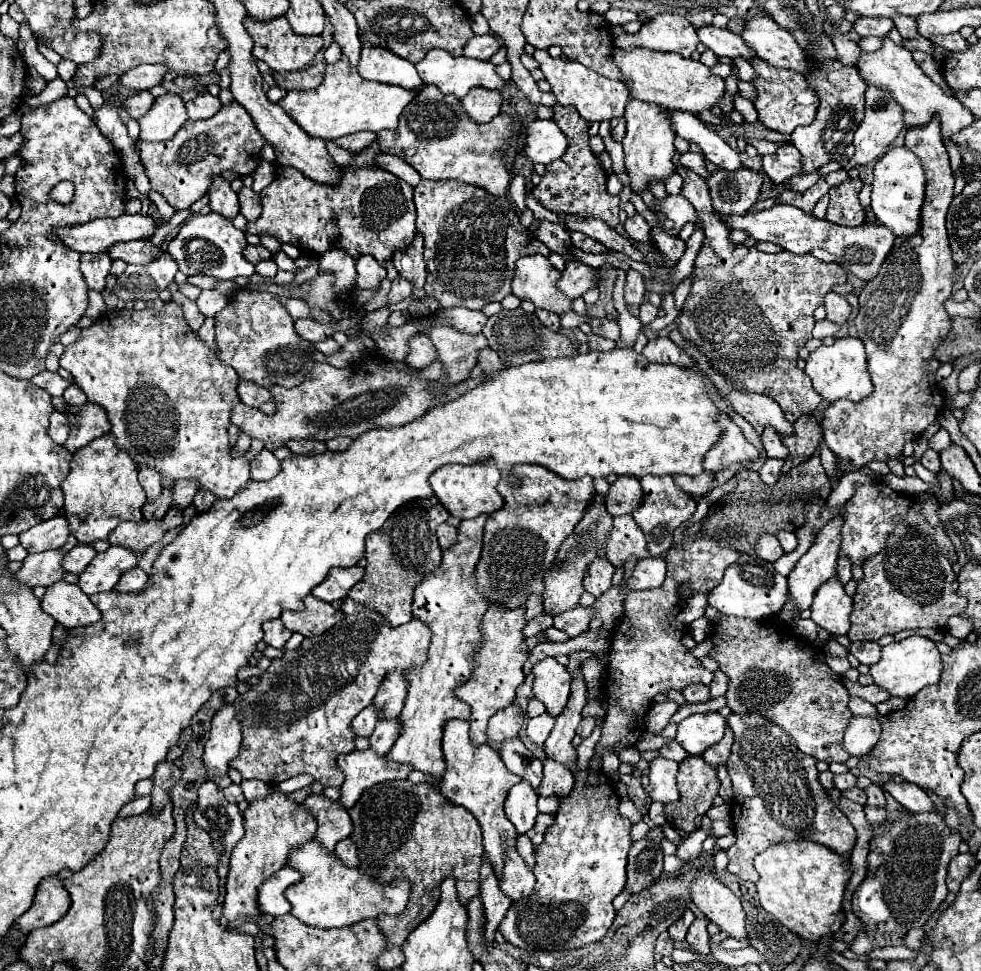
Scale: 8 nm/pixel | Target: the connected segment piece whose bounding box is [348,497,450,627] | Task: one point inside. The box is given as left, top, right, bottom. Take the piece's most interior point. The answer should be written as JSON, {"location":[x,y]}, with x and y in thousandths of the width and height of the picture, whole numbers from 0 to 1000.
{"location":[412,567]}

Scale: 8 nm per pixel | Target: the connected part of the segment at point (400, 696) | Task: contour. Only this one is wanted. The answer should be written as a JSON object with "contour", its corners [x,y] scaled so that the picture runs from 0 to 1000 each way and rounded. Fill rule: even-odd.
{"contour":[[[396,693],[396,699],[389,701],[379,726],[387,732],[387,740],[402,740],[408,736],[412,726],[412,693]]]}

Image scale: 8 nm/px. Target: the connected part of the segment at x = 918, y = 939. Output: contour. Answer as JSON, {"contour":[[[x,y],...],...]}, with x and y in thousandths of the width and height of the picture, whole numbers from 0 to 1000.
{"contour":[[[928,957],[928,959],[919,965],[919,971],[922,971],[924,975],[936,979],[936,975],[940,975],[940,965],[942,965],[942,963],[944,963],[944,961],[942,961],[940,957]]]}

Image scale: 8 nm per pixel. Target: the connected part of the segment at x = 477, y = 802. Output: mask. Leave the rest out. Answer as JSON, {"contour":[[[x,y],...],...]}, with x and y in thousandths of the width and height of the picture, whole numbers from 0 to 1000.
{"contour":[[[459,743],[455,747],[453,761],[451,761],[451,773],[453,773],[457,792],[453,796],[449,817],[453,819],[455,825],[477,833],[485,841],[485,846],[491,854],[491,860],[493,860],[493,881],[499,887],[508,907],[512,907],[514,878],[516,878],[516,874],[524,874],[526,864],[528,864],[524,850],[514,839],[514,823],[516,823],[520,811],[530,804],[530,800],[526,800],[524,796],[518,796],[510,778],[506,778],[502,771],[497,771],[497,767],[481,769],[477,763],[479,763],[477,761],[477,743]]]}

